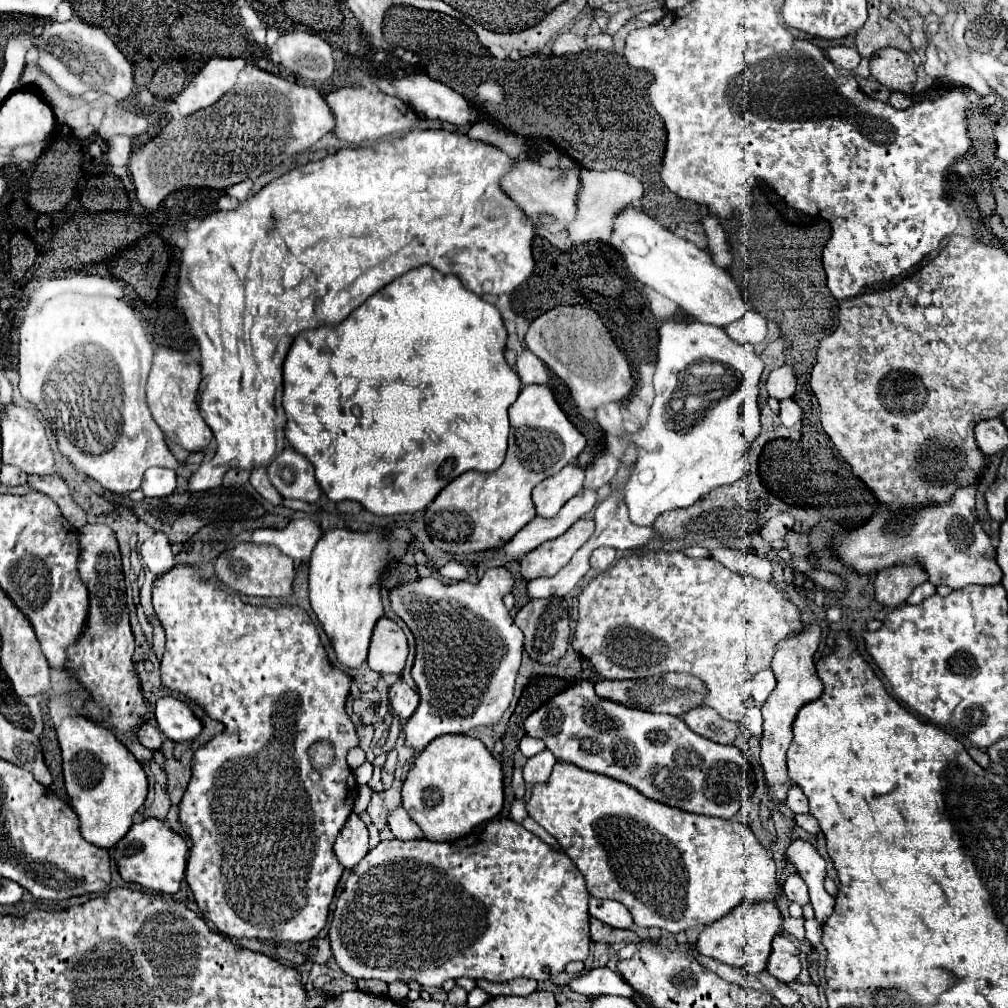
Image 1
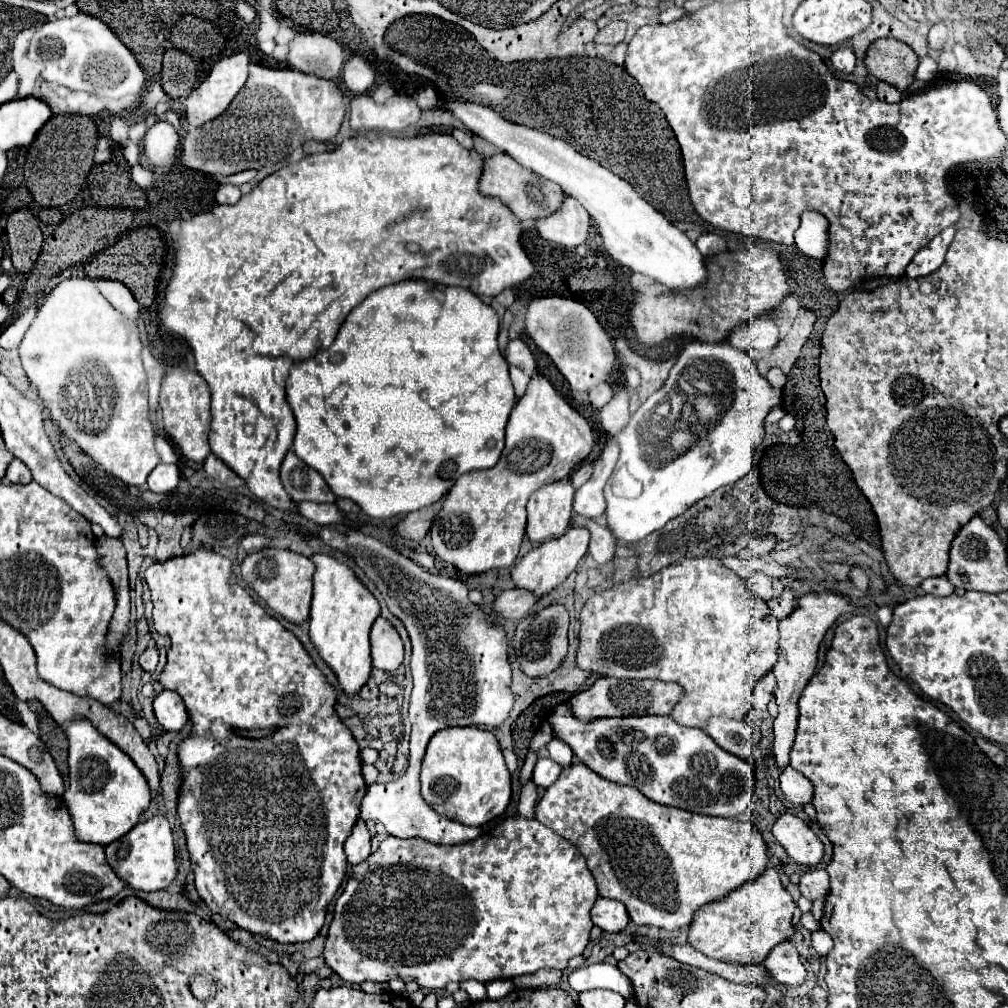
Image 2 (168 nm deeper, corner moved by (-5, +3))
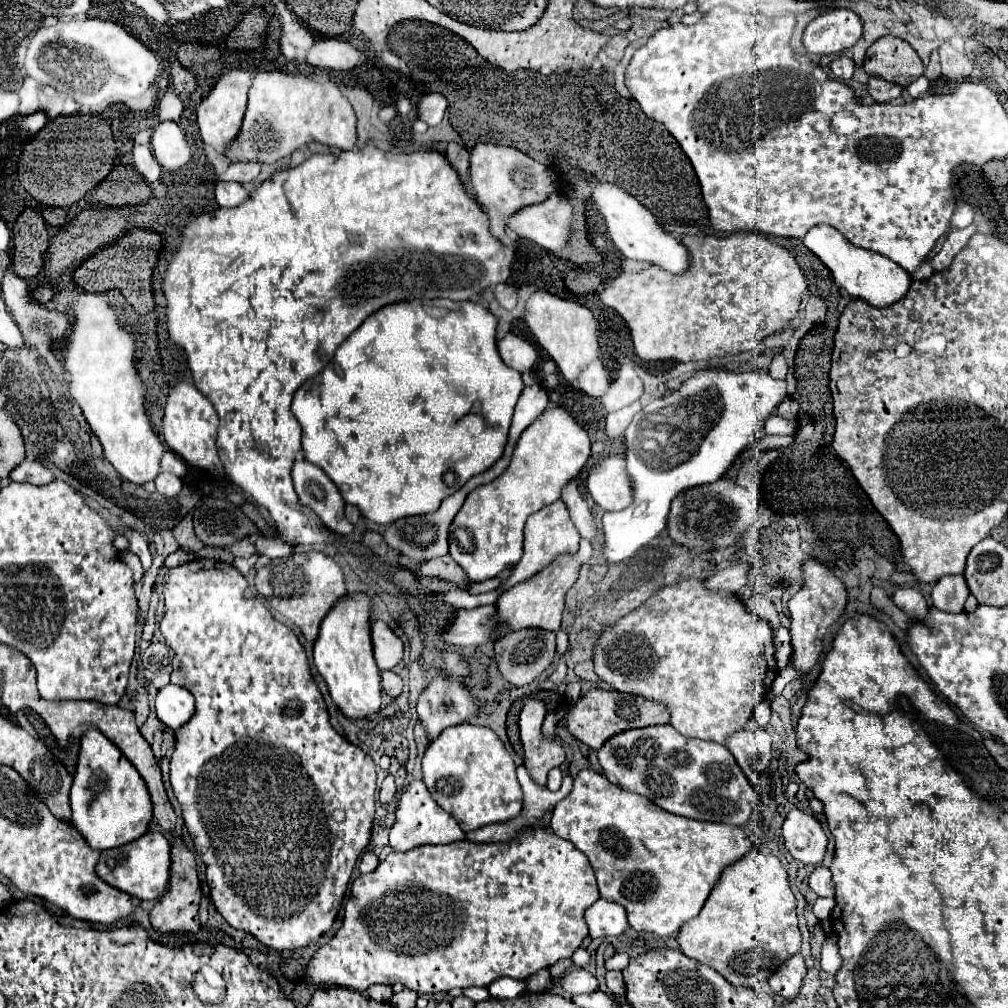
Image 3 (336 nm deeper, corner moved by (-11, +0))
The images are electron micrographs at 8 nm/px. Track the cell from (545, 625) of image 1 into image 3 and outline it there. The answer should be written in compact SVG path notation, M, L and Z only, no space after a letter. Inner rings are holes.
M525 629L509 633L507 637L495 643L495 659L499 665L499 673L515 687L523 687L531 683L543 669L551 665L555 657L555 633L541 629Z

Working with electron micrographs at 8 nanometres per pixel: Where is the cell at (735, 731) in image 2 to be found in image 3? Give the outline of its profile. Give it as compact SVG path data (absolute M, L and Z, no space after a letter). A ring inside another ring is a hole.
M757 727L755 731L743 729L733 733L727 739L725 747L733 753L739 767L747 773L747 779L757 785L773 759L769 733L763 727Z

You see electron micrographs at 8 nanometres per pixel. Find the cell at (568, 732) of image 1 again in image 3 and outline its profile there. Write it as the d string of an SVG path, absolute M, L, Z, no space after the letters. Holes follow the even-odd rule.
M671 725L647 727L647 729L637 729L637 731L631 729L627 733L619 733L611 737L611 741L603 745L603 749L597 751L597 757L603 767L603 775L613 785L639 793L673 815L681 815L681 817L689 817L697 821L743 825L747 823L747 819L751 817L753 809L759 803L755 787L747 781L745 773L739 769L735 757L729 753L725 745L683 737Z

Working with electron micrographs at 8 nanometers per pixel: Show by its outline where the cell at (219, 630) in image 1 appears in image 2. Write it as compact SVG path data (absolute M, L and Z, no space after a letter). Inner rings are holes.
M195 550L185 556L177 556L165 562L155 562L147 568L145 580L151 588L151 600L153 600L153 628L161 634L169 634L171 648L167 652L167 664L163 672L159 674L159 684L165 690L177 692L191 716L193 722L193 736L183 740L179 744L179 762L183 766L183 786L179 792L177 802L177 814L181 820L181 828L187 836L187 848L191 856L191 868L195 874L195 888L207 908L213 914L219 914L239 928L259 934L271 940L277 940L281 944L289 942L311 942L327 914L329 902L335 898L347 870L347 858L343 854L343 842L349 838L353 824L359 818L359 804L367 792L367 784L361 776L361 760L359 760L359 746L351 734L351 730L341 722L341 718L335 712L337 702L337 690L327 682L325 674L315 666L313 658L307 654L303 644L285 630L279 620L269 616L239 584L227 582L227 566L231 566L231 560L215 554L211 550ZM239 728L239 730L235 730ZM215 740L225 740L227 746L221 746ZM253 750L253 752L243 752Z

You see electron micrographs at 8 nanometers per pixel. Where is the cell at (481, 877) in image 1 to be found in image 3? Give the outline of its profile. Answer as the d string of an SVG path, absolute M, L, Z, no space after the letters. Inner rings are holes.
M525 829L519 833L509 843L471 843L467 839L455 841L449 845L423 845L417 849L411 849L407 853L395 853L391 851L385 861L379 863L375 873L369 875L359 875L353 885L351 885L351 895L345 905L345 919L337 935L317 949L309 963L305 965L301 973L301 981L305 985L339 985L339 987L349 987L355 991L365 991L367 987L375 983L383 985L393 985L393 983L403 983L407 989L413 989L417 993L439 993L439 991L449 991L453 987L487 987L499 977L513 977L513 979L529 979L543 967L551 967L557 963L561 957L571 957L573 951L581 945L581 941L587 937L587 925L583 921L583 913L587 907L591 907L599 899L597 891L597 879L595 873L589 865L589 859L567 839L557 837L551 831L545 829Z

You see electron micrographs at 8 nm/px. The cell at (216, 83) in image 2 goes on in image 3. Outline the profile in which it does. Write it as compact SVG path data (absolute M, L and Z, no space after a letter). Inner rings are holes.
M231 69L219 77L213 91L197 107L197 125L199 125L201 139L205 145L213 147L217 153L225 153L229 149L229 145L235 141L235 137L239 135L245 107L247 107L249 85L251 85L251 73L249 71Z

